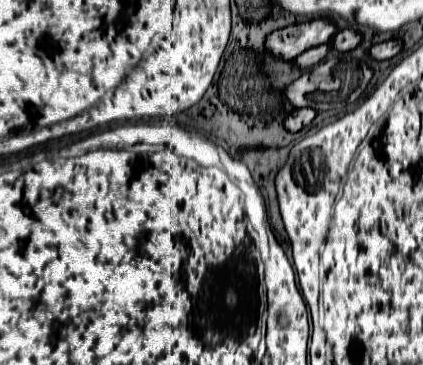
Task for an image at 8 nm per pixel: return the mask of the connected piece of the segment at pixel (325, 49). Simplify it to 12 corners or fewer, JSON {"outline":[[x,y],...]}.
{"outline":[[330,43],[298,55],[298,67],[316,65],[330,53]]}

